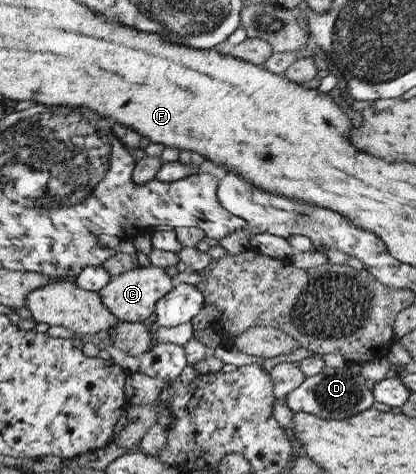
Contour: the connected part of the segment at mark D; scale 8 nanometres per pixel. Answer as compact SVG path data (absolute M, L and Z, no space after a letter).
M324 366L316 375L305 377L303 382L285 397L290 411L312 414L322 419L346 419L368 409L373 402L371 390L366 387L366 380L350 372L346 366Z

